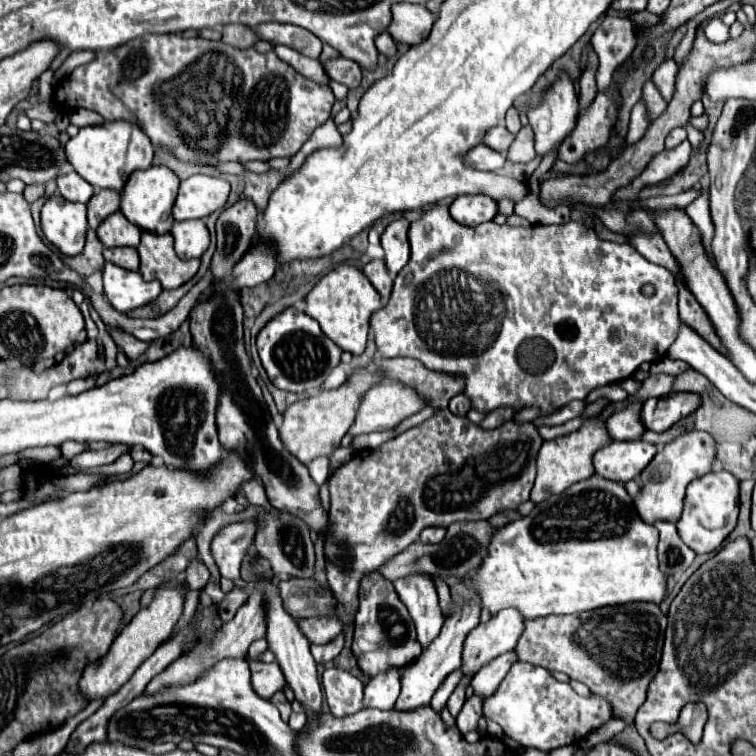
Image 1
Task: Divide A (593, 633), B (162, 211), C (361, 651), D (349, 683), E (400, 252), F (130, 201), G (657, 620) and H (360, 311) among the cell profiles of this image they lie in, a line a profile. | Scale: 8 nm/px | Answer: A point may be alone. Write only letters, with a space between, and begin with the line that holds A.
A G
B F
C
D
E
H

